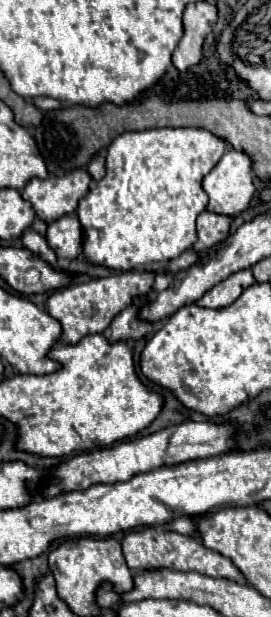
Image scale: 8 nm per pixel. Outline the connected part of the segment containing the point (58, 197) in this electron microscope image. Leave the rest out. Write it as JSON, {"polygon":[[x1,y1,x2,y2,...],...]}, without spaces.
{"polygon":[[75,168,63,176,31,180,21,196,31,202,41,220,51,222,75,212,79,200,89,192,91,180,93,178,85,168]]}

